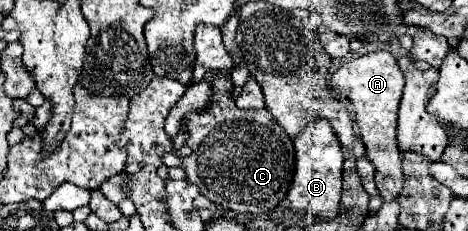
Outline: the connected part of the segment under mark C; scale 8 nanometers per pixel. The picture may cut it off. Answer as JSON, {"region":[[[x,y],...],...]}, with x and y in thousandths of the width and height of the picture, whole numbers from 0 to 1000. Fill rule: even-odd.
{"region":[[[470,316],[457,342],[453,385],[457,385],[457,429],[449,463],[432,489],[397,498],[397,541],[406,584],[397,628],[410,636],[410,671],[389,688],[389,732],[402,749],[402,784],[423,801],[427,835],[440,844],[453,879],[491,905],[500,922],[538,922],[538,931],[573,922],[607,861],[628,766],[632,671],[628,671],[624,602],[585,524],[573,472],[517,481],[500,455],[500,429],[491,420],[491,316]]]}

